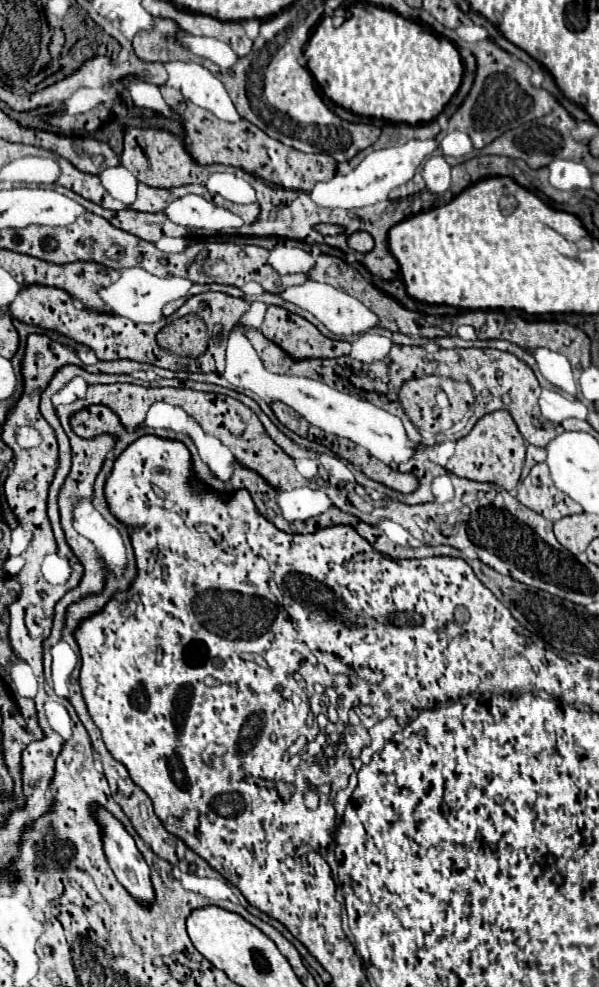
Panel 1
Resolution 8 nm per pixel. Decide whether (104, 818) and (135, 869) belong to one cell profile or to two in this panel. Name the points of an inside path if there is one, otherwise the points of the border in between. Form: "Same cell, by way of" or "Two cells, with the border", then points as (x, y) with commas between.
Same cell, by way of (127, 849)

